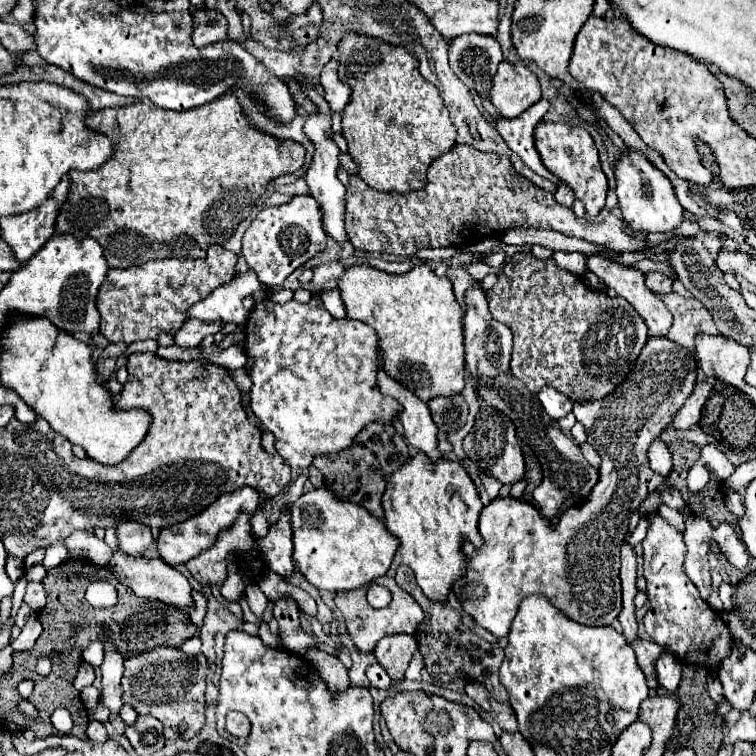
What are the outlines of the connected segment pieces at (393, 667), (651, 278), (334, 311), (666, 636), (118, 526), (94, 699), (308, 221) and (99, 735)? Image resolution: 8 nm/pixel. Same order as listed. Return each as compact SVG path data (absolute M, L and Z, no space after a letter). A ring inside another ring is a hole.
M390 635L384 637L376 649L374 655L378 659L378 663L386 669L386 673L390 675L390 679L394 681L402 681L404 671L408 667L408 661L412 657L412 653L416 651L416 637L404 637L404 635Z
M646 273L646 287L654 293L670 293L672 279L664 273Z
M330 289L330 291L324 291L320 295L322 303L324 303L324 309L334 317L334 319L342 319L346 317L346 309L342 305L342 299L340 299L340 293L338 289Z
M658 511L644 515L650 521L648 535L642 541L644 547L644 577L648 581L648 603L650 609L644 615L646 633L658 643L660 647L668 647L678 661L682 663L696 663L704 665L710 671L716 671L720 659L728 657L732 647L732 635L726 623L716 617L710 605L698 597L696 585L684 573L684 557L686 557L686 543L684 535L676 531L668 521L664 521ZM714 647L714 655L710 649Z
M116 521L114 529L118 535L118 547L130 555L142 555L154 541L150 529L138 521Z
M94 685L80 691L80 699L86 705L86 709L94 709L94 705L98 703L98 697L100 697L100 691Z
M296 195L280 207L262 209L242 239L242 255L250 269L258 275L258 281L266 287L280 287L282 281L316 253L326 249L326 233L322 227L322 211L314 197Z
M96 720L89 721L88 731L86 733L88 733L88 739L90 741L106 741L108 739L108 733L106 733L104 725L98 723Z

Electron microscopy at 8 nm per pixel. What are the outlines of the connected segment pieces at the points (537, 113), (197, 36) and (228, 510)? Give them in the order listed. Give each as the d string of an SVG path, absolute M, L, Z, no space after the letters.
M542 99L534 107L526 109L518 119L496 119L496 129L504 137L504 141L508 143L508 147L512 151L516 151L520 155L520 159L534 173L538 173L540 177L544 177L544 179L548 179L552 183L562 183L556 175L552 175L544 167L544 163L540 159L540 153L536 149L536 143L534 143L534 129L542 121L542 117L548 111L548 107L550 107L548 101Z
M196 11L192 41L196 47L206 47L228 39L226 17L218 11Z
M242 487L234 493L226 493L222 495L220 499L216 499L210 507L206 507L202 513L182 521L182 523L176 523L172 527L162 527L160 529L160 535L158 535L158 553L160 553L160 559L166 561L166 565L170 567L176 567L176 565L182 565L186 561L190 561L190 557L196 557L200 555L204 549L208 549L210 545L214 545L218 533L224 529L224 527L230 527L234 525L234 521L238 519L238 515L242 511L246 513L254 513L258 503L262 501L262 495L256 491L256 489L250 489L250 487Z

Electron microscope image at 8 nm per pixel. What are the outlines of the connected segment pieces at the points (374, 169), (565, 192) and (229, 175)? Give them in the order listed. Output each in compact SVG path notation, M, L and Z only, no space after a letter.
M348 31L340 45L340 77L352 87L352 97L342 111L344 139L348 141L348 153L358 165L358 175L376 191L416 191L426 185L426 169L434 159L444 155L456 145L456 127L450 121L448 109L438 89L426 81L418 71L418 59L404 47L390 45L378 37Z
M560 185L558 187L558 191L554 193L554 199L560 203L560 205L566 205L566 207L572 207L572 203L574 203L574 193L572 193L572 189L568 187L568 185Z
M226 93L226 97L220 97L218 101L212 101L210 105L202 105L202 109L190 109L190 113L170 113L164 109L158 109L156 105L150 105L150 101L138 101L126 107L112 107L112 109L100 109L96 113L92 113L90 117L86 117L86 127L94 129L96 133L102 133L106 137L112 139L114 143L114 153L110 157L110 161L106 161L102 167L92 169L92 171L70 171L70 193L68 199L64 201L64 205L58 211L56 217L56 235L72 235L78 239L78 235L88 235L94 241L100 243L100 247L104 249L104 257L108 261L110 267L120 267L120 269L128 269L134 265L142 265L146 261L152 259L204 259L206 257L206 249L208 245L222 245L224 241L230 239L230 235L236 231L236 227L248 217L250 209L254 207L256 199L264 193L266 183L276 179L278 175L284 173L294 173L304 165L304 147L294 143L294 141L278 141L270 135L264 135L256 129L252 129L246 121L246 117L242 115L242 107L238 105L238 99L234 93Z

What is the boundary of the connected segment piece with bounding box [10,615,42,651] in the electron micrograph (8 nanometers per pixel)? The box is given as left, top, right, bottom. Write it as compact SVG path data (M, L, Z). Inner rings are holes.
M34 615L34 617L30 617L30 619L26 621L26 625L24 625L22 633L18 635L18 639L10 641L10 645L14 647L14 651L28 651L28 649L34 647L36 639L40 637L40 633L42 633L42 623L40 623L40 619Z

